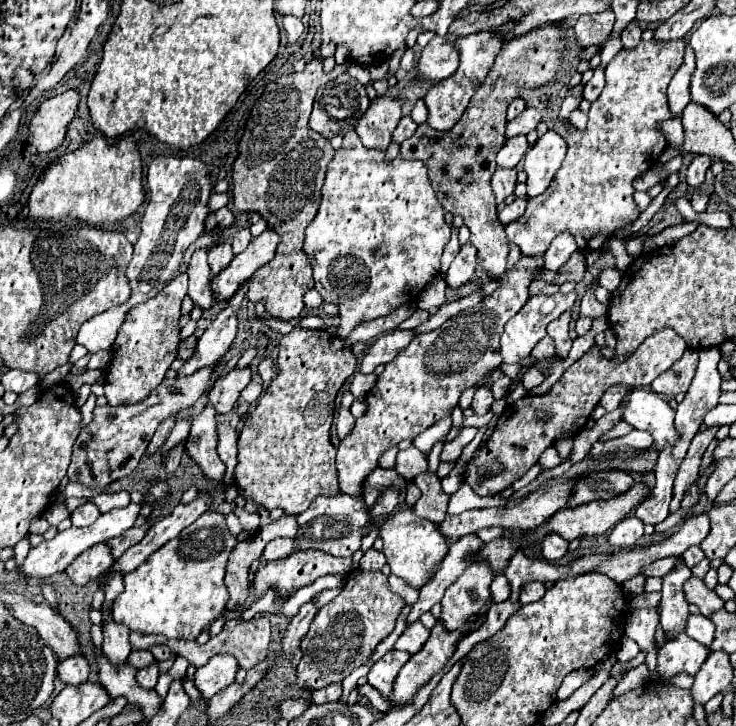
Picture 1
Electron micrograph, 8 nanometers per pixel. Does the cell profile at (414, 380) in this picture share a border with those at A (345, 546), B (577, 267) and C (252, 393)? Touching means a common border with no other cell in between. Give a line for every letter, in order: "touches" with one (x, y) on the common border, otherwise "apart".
A: touches (352, 496)
B: touches (536, 271)
C: apart

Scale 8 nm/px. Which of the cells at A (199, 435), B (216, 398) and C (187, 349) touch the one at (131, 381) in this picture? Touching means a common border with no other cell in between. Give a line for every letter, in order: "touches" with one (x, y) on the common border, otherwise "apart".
A: apart
B: apart
C: touches (177, 348)

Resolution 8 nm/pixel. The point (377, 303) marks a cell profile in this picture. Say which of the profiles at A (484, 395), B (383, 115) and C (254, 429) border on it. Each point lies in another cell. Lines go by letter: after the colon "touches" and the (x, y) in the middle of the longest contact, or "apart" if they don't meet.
A: apart
B: touches (363, 144)
C: touches (375, 318)

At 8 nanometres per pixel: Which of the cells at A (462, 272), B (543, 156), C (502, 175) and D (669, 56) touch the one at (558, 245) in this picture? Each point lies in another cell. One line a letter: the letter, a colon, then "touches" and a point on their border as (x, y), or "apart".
A: apart
B: apart
C: apart
D: touches (560, 234)

